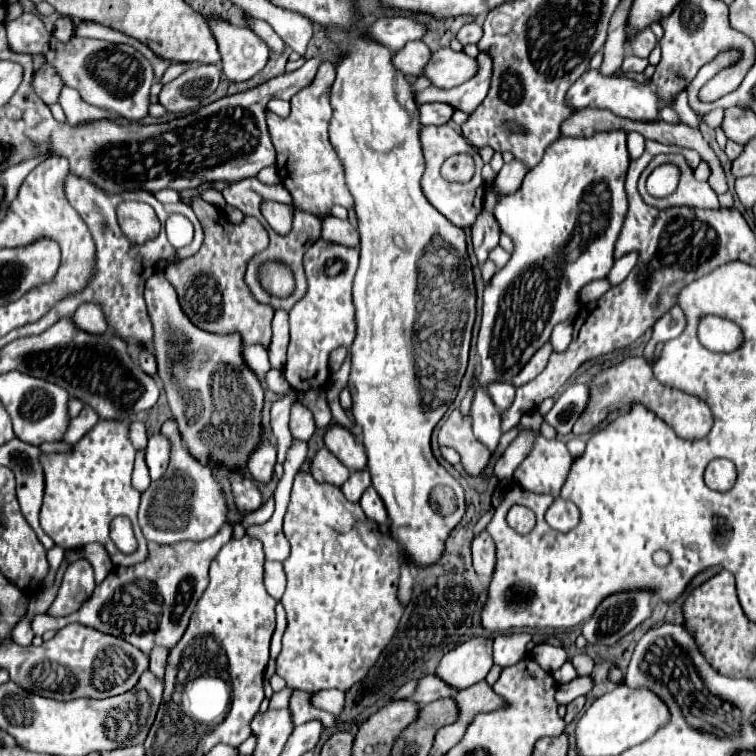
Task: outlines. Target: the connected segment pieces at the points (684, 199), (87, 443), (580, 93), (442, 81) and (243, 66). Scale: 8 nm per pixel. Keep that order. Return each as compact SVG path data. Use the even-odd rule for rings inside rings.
M656 155L648 167L642 171L640 175L640 181L638 181L638 191L642 195L642 199L656 207L656 209L670 209L670 207L704 207L704 209L718 209L720 203L718 203L718 195L710 189L708 183L704 181L698 181L694 177L694 171L692 167L686 163L686 159L682 155ZM662 163L674 163L680 167L682 171L682 179L680 179L680 185L678 189L670 195L670 197L664 197L664 199L656 199L652 195L646 193L646 179L651 174L652 169L656 169L658 165Z
M98 421L68 455L44 455L46 493L39 521L46 535L50 535L62 549L80 549L92 541L98 541L110 553L116 567L134 565L145 561L146 541L138 527L140 493L130 485L136 450L128 439L128 421ZM116 515L130 517L138 549L134 553L122 553L110 539L108 527Z
M588 69L580 75L580 79L570 87L568 99L574 105L574 109L584 109L584 107L596 105L598 109L608 109L620 117L634 119L634 121L658 119L658 95L650 91L650 85L642 85L628 77L618 77L618 75L606 77L596 69Z
M448 47L432 53L432 59L426 65L424 75L432 81L432 85L452 89L472 79L476 73L478 73L478 61L474 57L468 57L464 51L456 53Z
M210 15L208 25L218 41L222 55L222 73L228 81L240 83L254 77L268 63L270 49L246 27L232 25L230 21Z

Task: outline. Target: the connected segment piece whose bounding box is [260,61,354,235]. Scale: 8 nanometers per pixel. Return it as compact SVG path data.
M322 61L314 81L292 97L292 101L290 101L292 111L286 119L280 119L278 115L274 115L270 111L266 113L270 137L276 147L278 159L288 159L282 165L278 165L278 161L276 161L276 169L278 169L278 175L280 175L284 187L290 189L292 203L284 205L284 203L264 201L260 205L260 211L262 211L264 219L268 221L268 225L280 235L290 231L294 209L304 209L318 217L324 217L326 213L330 213L330 209L334 205L342 205L348 211L354 209L354 199L344 183L342 163L340 163L334 147L328 141L328 123L332 117L328 99L330 99L330 89L332 89L334 77L336 77L334 65L330 61Z

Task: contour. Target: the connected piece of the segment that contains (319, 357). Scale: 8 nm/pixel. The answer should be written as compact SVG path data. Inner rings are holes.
M316 241L304 255L304 271L308 281L306 295L290 309L290 345L288 361L282 369L290 387L298 393L328 385L328 357L338 347L350 347L356 335L352 281L358 267L360 251L356 247L332 245Z

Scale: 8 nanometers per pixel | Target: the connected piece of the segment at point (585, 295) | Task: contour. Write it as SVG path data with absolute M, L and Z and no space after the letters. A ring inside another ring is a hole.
M598 279L598 281L592 281L588 285L584 285L584 289L580 291L580 301L582 303L592 303L592 301L598 301L600 295L604 295L608 289L610 289L610 281L608 279Z

